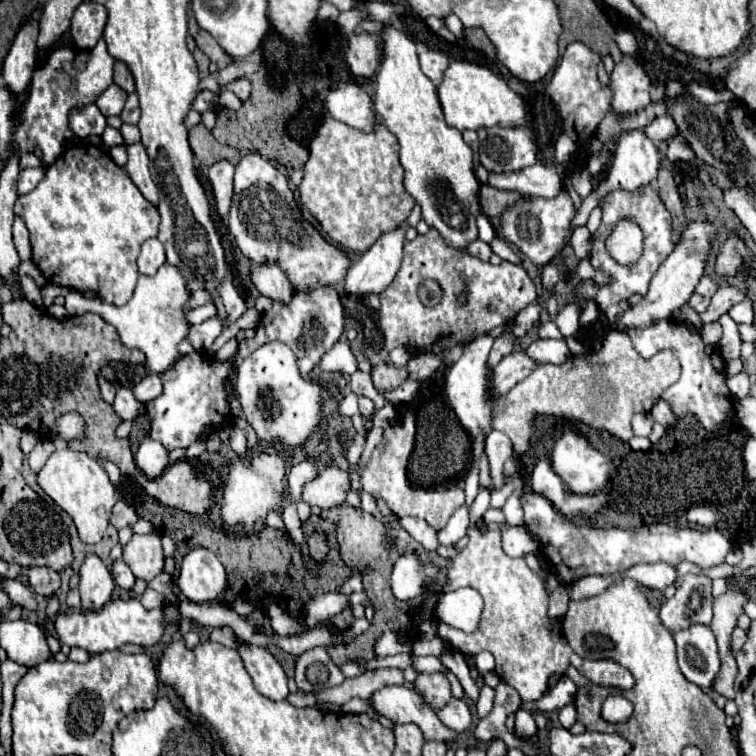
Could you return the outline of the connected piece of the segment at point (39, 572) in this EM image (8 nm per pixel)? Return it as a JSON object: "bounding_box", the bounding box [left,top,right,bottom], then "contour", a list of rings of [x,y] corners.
{"bounding_box":[26,566,60,596],"contour":[[[46,566],[26,570],[28,586],[40,596],[52,596],[60,588],[60,574]]]}

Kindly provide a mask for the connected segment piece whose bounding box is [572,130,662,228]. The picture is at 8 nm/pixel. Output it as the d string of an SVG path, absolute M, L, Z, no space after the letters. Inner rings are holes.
M622 130L620 132L620 138L616 142L616 150L614 150L614 162L610 166L610 172L606 176L604 182L598 184L598 188L586 198L582 200L582 208L578 210L576 218L572 220L572 228L576 226L582 226L586 224L592 208L596 204L600 204L604 200L604 196L616 188L622 188L622 190L636 190L640 188L642 184L652 184L658 176L658 168L660 168L660 162L662 162L662 156L658 152L658 148L654 146L654 142L642 132L642 130Z

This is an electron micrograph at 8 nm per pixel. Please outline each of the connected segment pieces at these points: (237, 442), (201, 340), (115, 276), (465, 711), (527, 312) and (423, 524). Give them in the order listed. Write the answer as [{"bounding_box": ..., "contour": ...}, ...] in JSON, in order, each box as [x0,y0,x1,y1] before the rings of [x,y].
[{"bounding_box":[230,426,248,458],"contour":[[[234,426],[234,432],[230,434],[230,446],[232,446],[232,450],[236,452],[236,456],[238,456],[238,458],[246,458],[246,456],[248,456],[246,438],[244,438],[242,430],[238,430],[236,426]]]},{"bounding_box":[188,316,224,352],"contour":[[[214,316],[198,326],[190,326],[188,340],[198,352],[204,352],[214,344],[214,340],[222,334],[222,330],[224,330],[224,320],[220,316]]]},{"bounding_box":[14,144,160,306],"contour":[[[82,144],[68,148],[58,156],[54,164],[48,166],[44,180],[28,194],[18,196],[14,212],[24,218],[30,244],[32,262],[42,270],[44,278],[56,286],[68,286],[78,292],[96,292],[98,298],[122,306],[130,300],[138,280],[138,254],[144,240],[158,234],[160,214],[142,196],[136,184],[122,172],[122,168],[110,158],[110,154],[98,146]]]},{"bounding_box":[436,698,472,734],"contour":[[[452,698],[444,708],[436,710],[436,714],[444,726],[460,734],[472,726],[472,712],[466,698]]]},{"bounding_box":[518,304,540,338],"contour":[[[530,304],[528,308],[524,308],[518,314],[518,338],[522,338],[526,332],[532,330],[532,326],[540,320],[540,306],[538,304]]]},{"bounding_box":[400,516,438,552],"contour":[[[406,516],[406,518],[400,518],[400,526],[416,540],[420,542],[428,552],[436,550],[438,548],[438,538],[436,538],[436,530],[422,518],[416,518],[416,516]]]}]

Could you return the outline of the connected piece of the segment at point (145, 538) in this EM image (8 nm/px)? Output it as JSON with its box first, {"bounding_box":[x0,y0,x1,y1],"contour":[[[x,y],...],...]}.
{"bounding_box":[124,534,164,582],"contour":[[[134,534],[124,546],[124,562],[130,566],[136,578],[150,582],[164,568],[164,554],[160,544],[160,534]]]}

